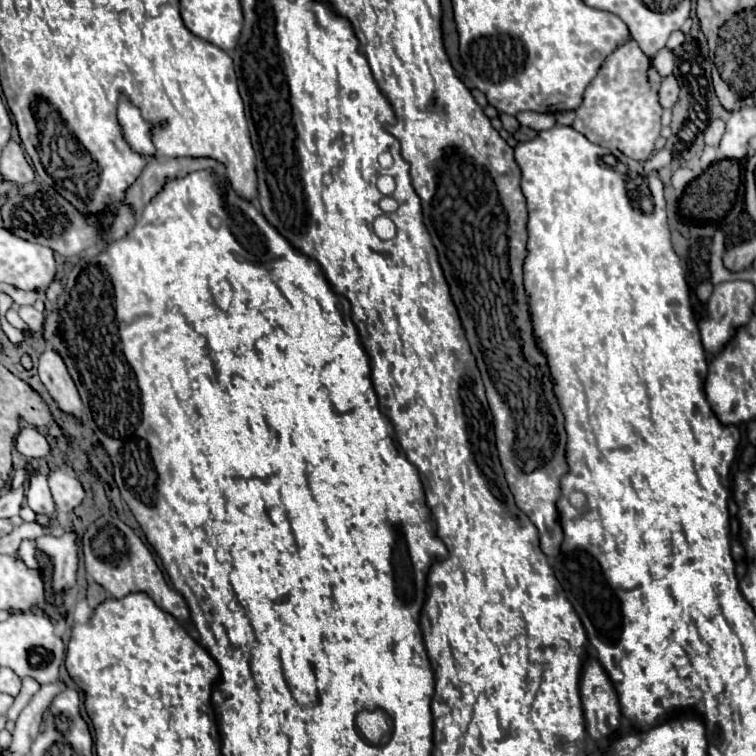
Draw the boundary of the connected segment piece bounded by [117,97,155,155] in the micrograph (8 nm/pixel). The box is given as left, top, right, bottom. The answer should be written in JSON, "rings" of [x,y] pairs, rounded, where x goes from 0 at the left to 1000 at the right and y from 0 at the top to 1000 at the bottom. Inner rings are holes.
{"rings":[[[160,128],[157,134],[155,155],[163,168],[163,181],[173,192],[173,197],[187,205],[205,205],[205,194],[200,187],[200,165],[187,155],[184,144],[173,139],[165,128]]]}

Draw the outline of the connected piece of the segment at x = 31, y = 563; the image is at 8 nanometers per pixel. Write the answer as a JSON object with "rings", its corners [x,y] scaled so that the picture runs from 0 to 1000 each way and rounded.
{"rings":[[[33,713],[25,724],[25,734],[30,737],[30,742],[36,745],[36,750],[49,750],[49,742],[46,742],[46,713]]]}

